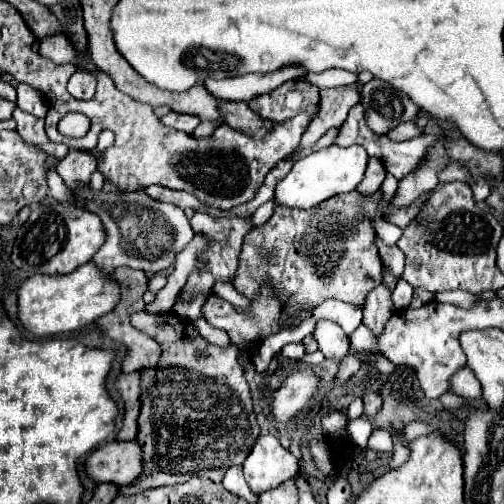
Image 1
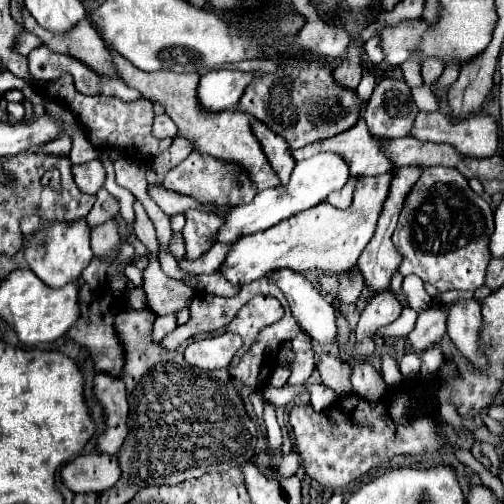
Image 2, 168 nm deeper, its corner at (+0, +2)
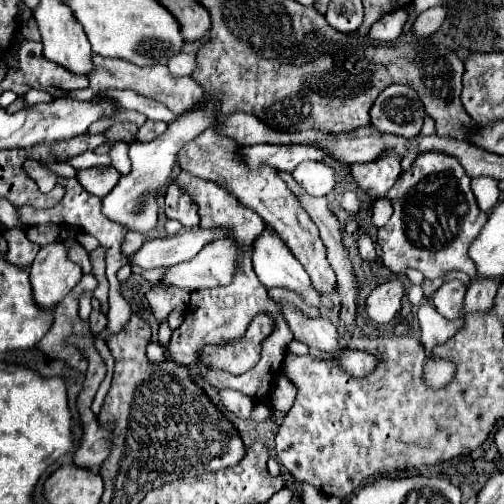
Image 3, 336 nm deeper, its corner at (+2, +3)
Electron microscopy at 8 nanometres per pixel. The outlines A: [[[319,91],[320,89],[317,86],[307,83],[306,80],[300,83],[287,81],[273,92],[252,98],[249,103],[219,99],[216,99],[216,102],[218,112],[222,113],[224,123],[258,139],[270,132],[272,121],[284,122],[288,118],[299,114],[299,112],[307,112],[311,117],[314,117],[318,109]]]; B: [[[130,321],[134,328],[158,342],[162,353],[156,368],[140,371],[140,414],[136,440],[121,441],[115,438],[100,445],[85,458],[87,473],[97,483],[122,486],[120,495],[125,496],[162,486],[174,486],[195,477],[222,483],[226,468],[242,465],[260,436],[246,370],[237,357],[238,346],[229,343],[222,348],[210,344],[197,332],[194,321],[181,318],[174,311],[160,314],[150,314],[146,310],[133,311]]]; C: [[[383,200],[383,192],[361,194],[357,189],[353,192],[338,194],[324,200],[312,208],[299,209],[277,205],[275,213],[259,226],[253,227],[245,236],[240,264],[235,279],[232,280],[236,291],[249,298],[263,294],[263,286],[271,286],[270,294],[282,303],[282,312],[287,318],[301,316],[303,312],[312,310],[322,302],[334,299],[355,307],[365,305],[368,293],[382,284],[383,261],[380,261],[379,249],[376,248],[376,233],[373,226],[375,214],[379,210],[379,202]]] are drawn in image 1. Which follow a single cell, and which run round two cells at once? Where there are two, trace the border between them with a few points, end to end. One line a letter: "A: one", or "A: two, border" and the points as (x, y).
A: two, border (248, 103), (256, 113), (271, 121)
B: two, border (135, 441), (142, 450), (142, 471), (130, 483), (122, 487)
C: one

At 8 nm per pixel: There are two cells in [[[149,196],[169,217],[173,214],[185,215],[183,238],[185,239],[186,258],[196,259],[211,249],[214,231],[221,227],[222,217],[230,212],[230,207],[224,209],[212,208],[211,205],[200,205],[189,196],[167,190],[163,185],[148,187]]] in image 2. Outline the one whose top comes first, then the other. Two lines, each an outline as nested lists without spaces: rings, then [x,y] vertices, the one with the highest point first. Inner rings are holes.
[[[163,185],[148,187],[148,193],[152,200],[157,203],[157,206],[163,210],[163,213],[168,214],[169,217],[173,216],[173,214],[183,213],[184,210],[188,209],[206,210],[207,212],[225,217],[225,214],[230,212],[231,209],[230,207],[216,209],[212,208],[211,205],[200,205],[196,200],[193,200],[189,196],[177,194],[177,192],[173,192],[172,190],[167,190]]]
[[[188,209],[185,215],[183,238],[185,239],[186,258],[196,259],[211,249],[214,231],[221,227],[222,216],[206,210]]]

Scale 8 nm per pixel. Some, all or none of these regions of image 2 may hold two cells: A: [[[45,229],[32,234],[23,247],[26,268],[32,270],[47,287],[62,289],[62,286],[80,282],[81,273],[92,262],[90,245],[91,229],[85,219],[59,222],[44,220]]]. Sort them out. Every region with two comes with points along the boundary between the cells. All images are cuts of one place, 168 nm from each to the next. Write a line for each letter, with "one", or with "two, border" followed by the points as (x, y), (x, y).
A: one

